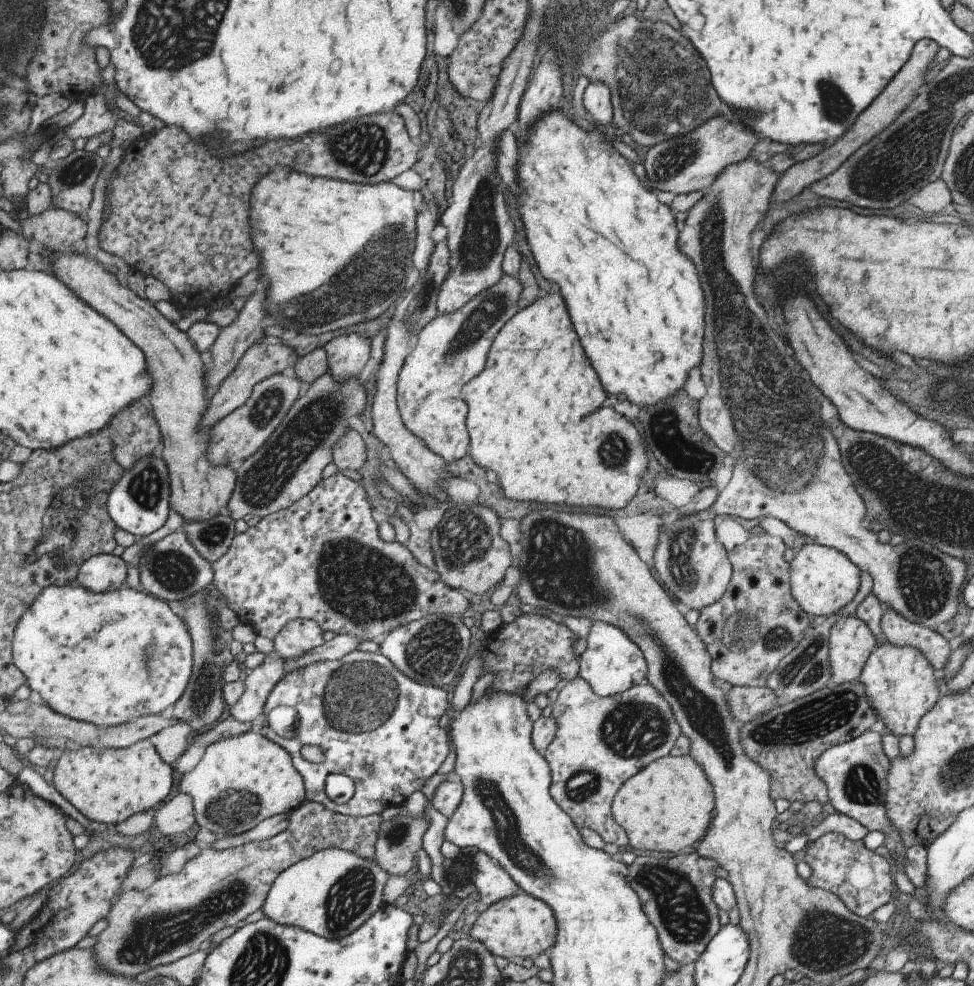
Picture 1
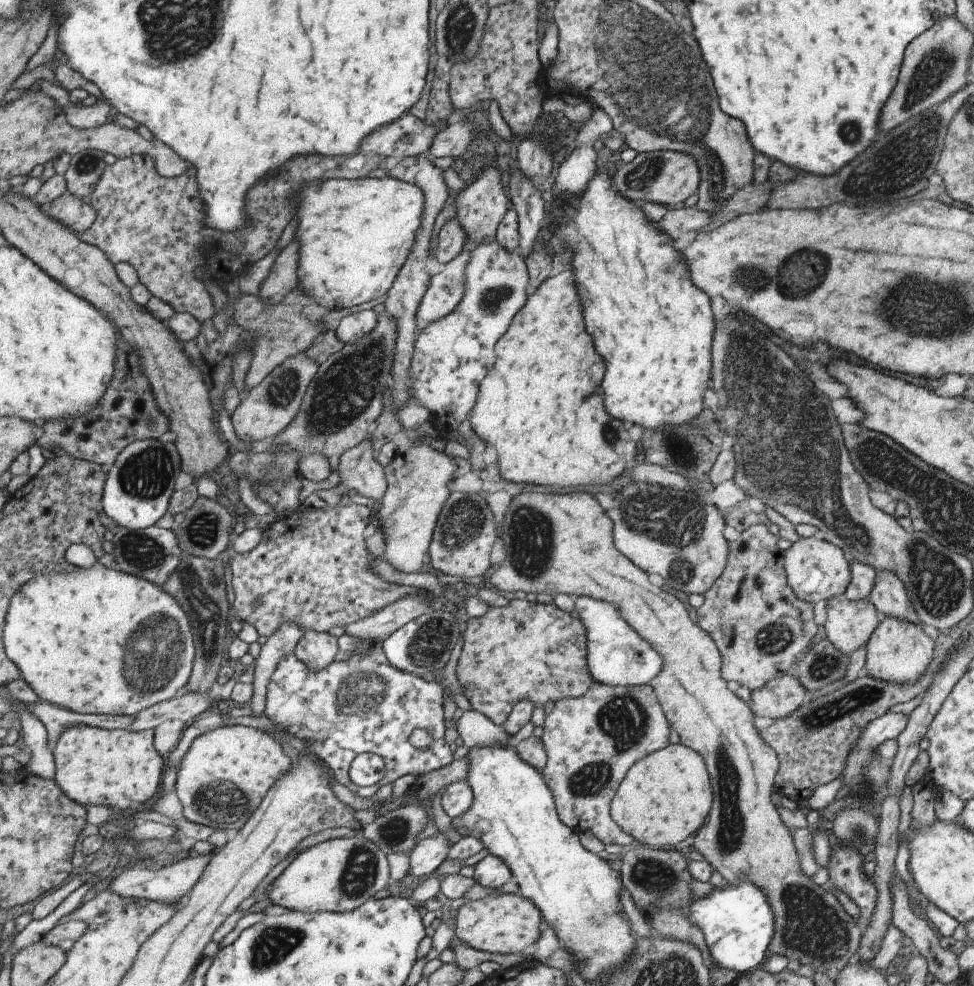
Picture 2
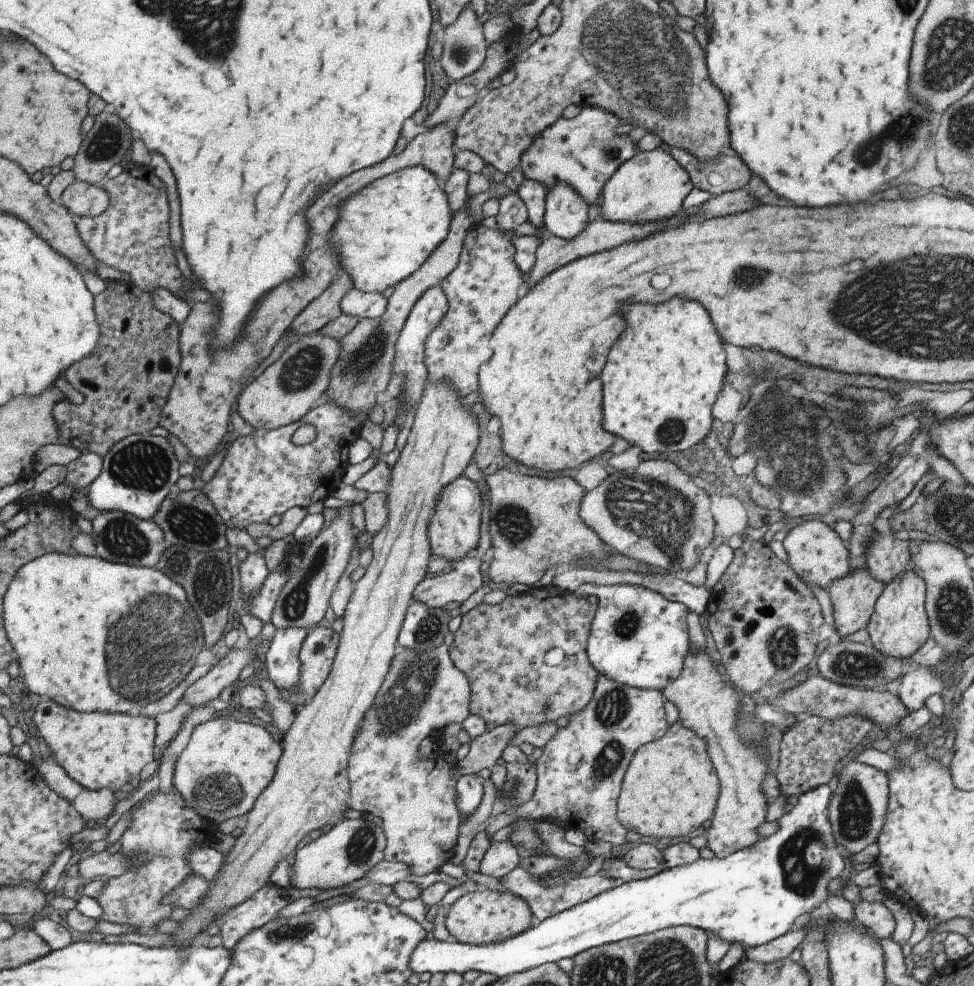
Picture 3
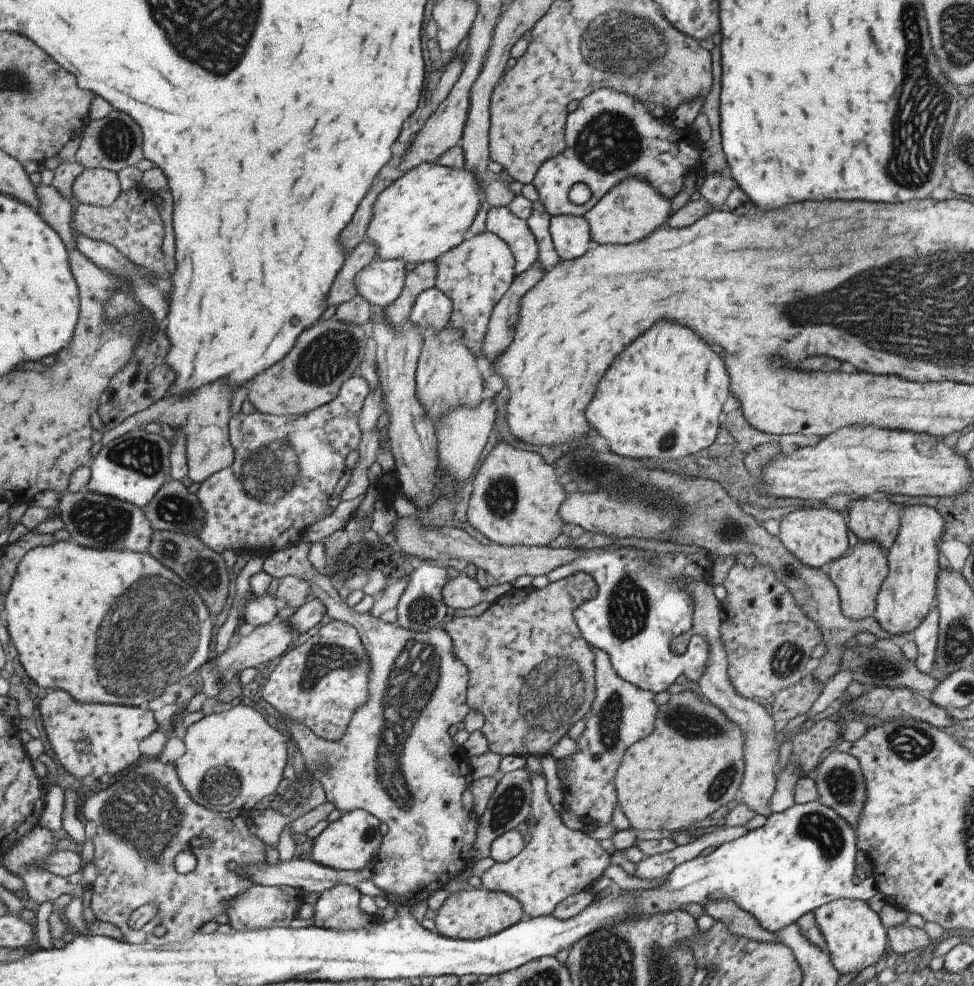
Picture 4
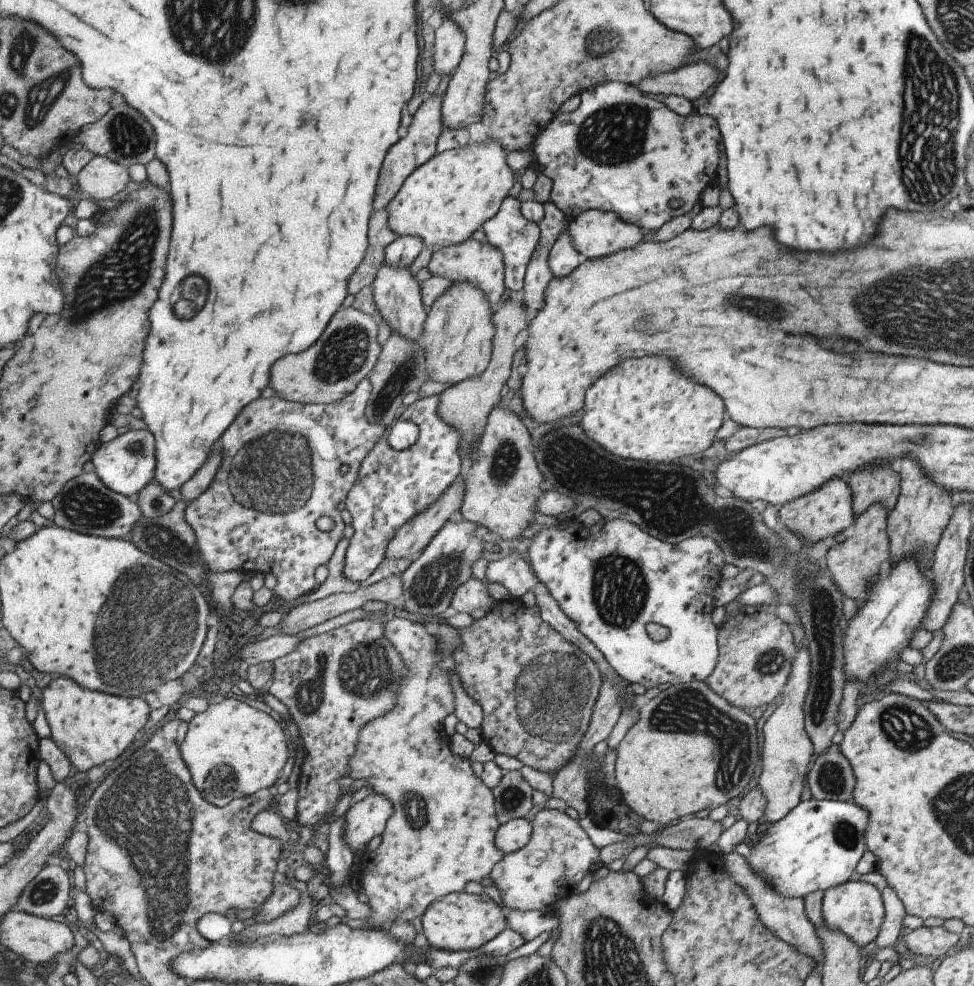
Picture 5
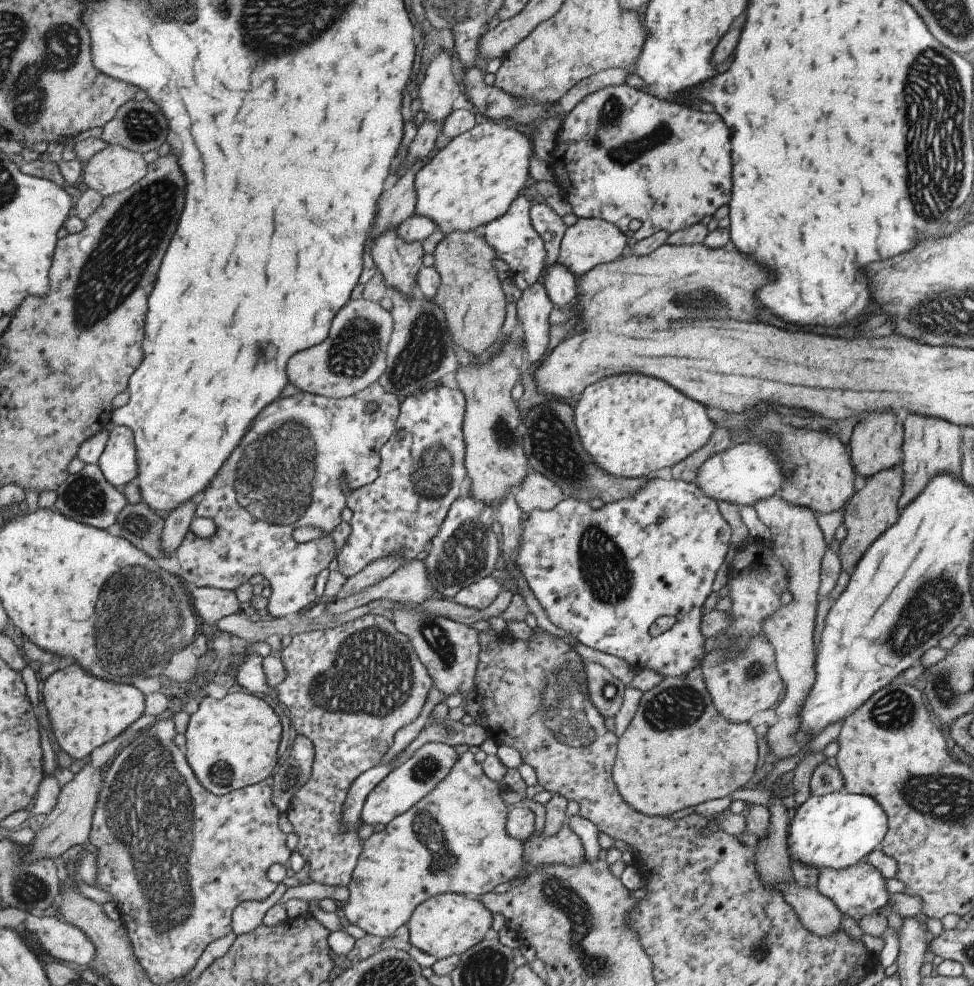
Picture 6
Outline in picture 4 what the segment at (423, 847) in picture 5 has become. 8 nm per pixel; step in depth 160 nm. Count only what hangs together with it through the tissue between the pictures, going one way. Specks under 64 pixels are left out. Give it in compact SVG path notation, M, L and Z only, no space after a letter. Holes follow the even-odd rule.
M295 541L286 549L269 553L262 563L262 571L271 578L293 575L305 579L313 584L310 587L312 595L316 595L314 597L321 602L328 617L350 623L355 628L367 655L367 696L354 710L341 736L334 741L320 739L303 724L288 719L274 709L271 712L285 724L297 750L301 752L305 771L322 784L326 801L331 806L345 813L363 809L385 823L387 832L382 836L374 860L368 864L374 874L372 883L379 890L395 895L402 903L411 906L445 887L449 880L464 870L465 862L472 858L472 842L475 840L478 818L471 809L463 810L460 803L461 793L470 778L470 765L465 750L452 746L447 735L447 728L457 724L468 713L468 670L452 655L449 635L441 625L426 633L414 633L397 626L397 623L386 623L372 617L368 612L353 611L340 599L335 583L313 570L305 557L307 545Z

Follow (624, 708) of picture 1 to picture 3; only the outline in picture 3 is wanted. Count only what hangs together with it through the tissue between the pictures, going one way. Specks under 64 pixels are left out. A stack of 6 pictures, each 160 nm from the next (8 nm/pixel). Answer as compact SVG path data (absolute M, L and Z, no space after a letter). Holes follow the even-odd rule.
M597 674L597 680L589 702L577 712L567 716L568 721L564 727L557 727L553 736L541 748L541 755L536 759L536 785L532 795L523 804L496 816L488 816L482 823L482 830L491 836L500 828L510 825L518 818L531 818L557 822L565 830L578 829L585 834L587 840L604 840L611 844L611 850L628 850L637 844L625 844L626 830L616 819L616 798L618 797L622 778L628 767L633 753L641 745L661 738L667 732L663 711L664 698L657 689L638 689L627 685L615 683L605 675Z

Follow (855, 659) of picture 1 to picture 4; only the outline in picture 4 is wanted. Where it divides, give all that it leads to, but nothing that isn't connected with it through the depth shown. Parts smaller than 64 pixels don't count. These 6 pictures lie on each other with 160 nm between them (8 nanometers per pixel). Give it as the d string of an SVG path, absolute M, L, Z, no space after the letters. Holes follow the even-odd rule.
M859 542L853 551L846 552L826 566L826 573L838 592L840 609L844 617L853 621L871 617L883 579L887 576L886 554L875 543Z

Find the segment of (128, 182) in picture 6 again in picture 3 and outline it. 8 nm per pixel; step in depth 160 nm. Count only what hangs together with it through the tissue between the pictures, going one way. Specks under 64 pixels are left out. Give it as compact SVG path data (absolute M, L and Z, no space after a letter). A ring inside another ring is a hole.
M77 180L65 189L61 202L76 218L101 216L109 203L108 192L103 186Z

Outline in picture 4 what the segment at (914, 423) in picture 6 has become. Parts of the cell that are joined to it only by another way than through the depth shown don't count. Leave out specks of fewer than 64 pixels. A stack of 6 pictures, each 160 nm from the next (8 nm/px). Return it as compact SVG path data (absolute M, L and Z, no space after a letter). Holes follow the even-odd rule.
M901 507L902 516L895 542L886 552L887 576L877 593L871 618L893 639L907 637L935 604L937 549L943 528L941 515L931 507Z

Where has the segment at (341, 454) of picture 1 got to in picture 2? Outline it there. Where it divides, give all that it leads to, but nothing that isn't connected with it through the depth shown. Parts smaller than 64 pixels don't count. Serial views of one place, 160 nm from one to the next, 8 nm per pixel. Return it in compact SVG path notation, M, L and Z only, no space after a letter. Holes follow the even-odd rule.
M369 437L361 440L339 457L335 471L339 477L337 486L331 489L312 487L312 490L327 506L334 506L343 495L354 489L358 495L373 500L376 508L384 495L386 482L382 467L374 456Z

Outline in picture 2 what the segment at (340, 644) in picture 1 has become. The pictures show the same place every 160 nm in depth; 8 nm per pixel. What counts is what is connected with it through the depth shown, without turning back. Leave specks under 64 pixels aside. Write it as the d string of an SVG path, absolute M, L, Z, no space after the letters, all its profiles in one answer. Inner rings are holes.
M411 595L384 609L359 619L344 627L344 634L359 641L382 641L403 623L416 619L430 610L429 605L423 597Z

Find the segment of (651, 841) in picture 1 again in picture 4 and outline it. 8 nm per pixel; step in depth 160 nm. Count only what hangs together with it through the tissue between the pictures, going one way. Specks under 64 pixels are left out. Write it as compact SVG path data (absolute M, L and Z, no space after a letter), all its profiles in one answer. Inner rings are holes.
M683 691L671 695L668 702L657 707L651 734L628 746L614 776L616 801L629 825L636 831L664 828L674 832L703 825L717 808L731 806L737 800L744 769L742 738L736 725L699 694Z

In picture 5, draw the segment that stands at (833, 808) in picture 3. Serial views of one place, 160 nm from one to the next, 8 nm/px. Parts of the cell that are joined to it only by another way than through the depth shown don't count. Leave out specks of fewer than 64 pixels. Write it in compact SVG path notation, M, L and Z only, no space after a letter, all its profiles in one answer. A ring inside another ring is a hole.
M829 745L817 756L806 777L805 784L809 787L811 798L850 801L855 777L837 745Z

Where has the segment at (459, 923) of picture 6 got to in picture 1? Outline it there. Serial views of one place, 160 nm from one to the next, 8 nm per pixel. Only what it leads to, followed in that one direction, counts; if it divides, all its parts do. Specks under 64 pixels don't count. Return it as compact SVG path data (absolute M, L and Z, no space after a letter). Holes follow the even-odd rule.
M521 892L508 898L497 900L485 908L479 908L479 914L469 926L469 937L481 942L494 957L508 960L533 959L555 942L555 918L545 902Z

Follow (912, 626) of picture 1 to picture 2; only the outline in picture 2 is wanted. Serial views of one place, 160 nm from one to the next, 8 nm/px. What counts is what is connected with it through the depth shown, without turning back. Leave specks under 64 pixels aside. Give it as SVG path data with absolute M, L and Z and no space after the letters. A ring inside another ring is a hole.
M877 572L868 600L881 617L907 621L920 626L921 622L906 595L903 583L890 572Z

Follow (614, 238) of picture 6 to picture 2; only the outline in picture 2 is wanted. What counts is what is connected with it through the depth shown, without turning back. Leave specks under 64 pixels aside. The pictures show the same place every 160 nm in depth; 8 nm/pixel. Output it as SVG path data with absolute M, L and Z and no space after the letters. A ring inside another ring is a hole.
M663 149L642 150L637 152L631 162L616 168L611 180L615 190L630 201L637 203L646 200L677 207L691 194L695 194L700 172L695 159L689 153Z

